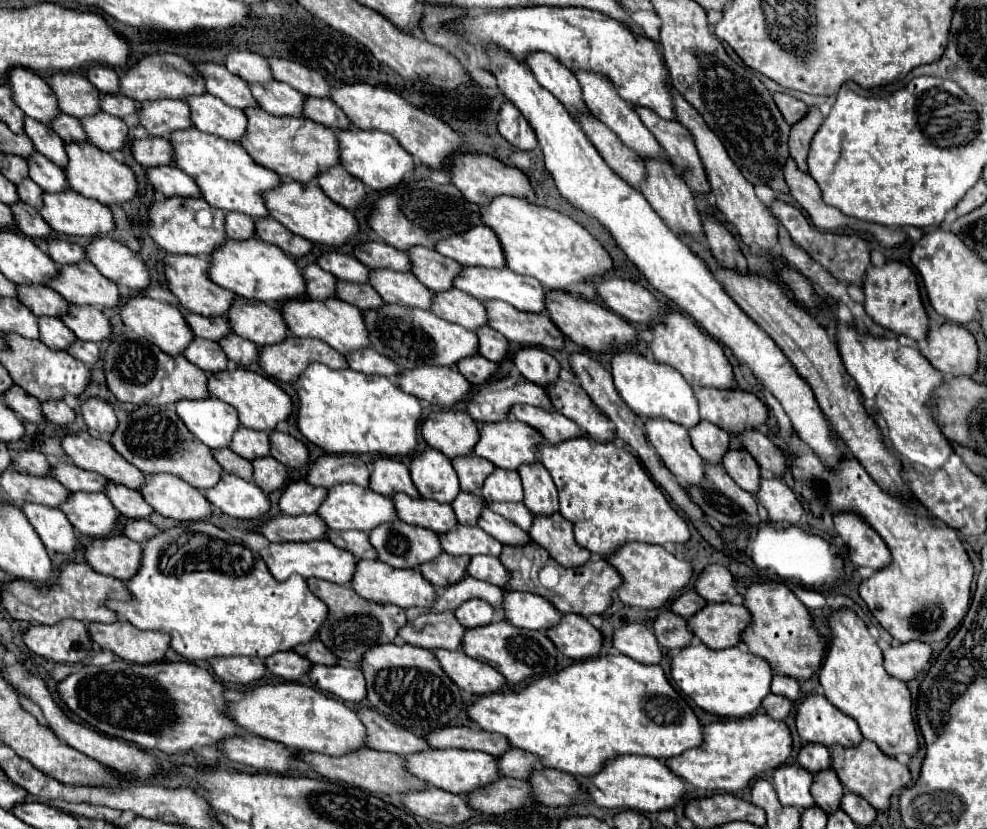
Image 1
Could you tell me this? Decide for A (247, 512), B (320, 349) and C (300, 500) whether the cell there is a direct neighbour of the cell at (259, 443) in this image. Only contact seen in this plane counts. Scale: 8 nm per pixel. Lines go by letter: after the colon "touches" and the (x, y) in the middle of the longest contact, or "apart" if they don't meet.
A: apart
B: apart
C: apart

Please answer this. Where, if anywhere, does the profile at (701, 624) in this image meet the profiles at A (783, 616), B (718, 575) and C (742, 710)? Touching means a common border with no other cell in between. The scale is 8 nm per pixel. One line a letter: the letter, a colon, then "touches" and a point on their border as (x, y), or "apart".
A: touches (750, 623)
B: touches (718, 602)
C: touches (717, 648)

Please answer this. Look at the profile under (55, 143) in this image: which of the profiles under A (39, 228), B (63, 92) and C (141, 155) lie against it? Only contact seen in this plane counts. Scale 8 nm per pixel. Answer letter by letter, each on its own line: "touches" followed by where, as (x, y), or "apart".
A: apart
B: apart
C: apart

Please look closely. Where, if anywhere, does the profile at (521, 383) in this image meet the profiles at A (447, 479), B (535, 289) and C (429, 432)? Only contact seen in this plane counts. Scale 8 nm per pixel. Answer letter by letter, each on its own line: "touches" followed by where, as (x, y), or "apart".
A: apart
B: apart
C: touches (470, 416)

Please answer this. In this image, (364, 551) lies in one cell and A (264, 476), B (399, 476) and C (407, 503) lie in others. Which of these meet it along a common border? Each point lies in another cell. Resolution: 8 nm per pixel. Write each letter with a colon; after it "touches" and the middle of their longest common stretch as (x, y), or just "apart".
A: apart
B: apart
C: apart

